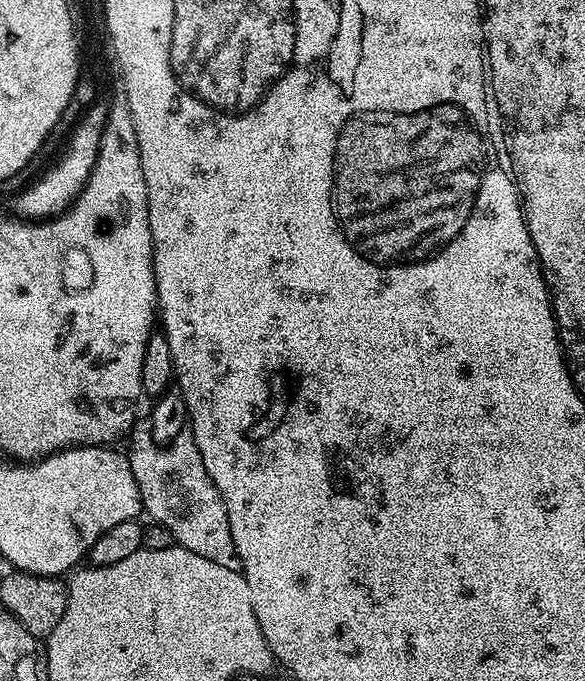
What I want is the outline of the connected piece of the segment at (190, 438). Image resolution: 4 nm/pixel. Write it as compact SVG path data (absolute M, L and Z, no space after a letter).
M140 422L133 427L127 440L126 455L130 470L134 470L134 482L138 482L140 503L146 516L148 512L147 519L153 524L166 526L179 547L202 554L202 558L210 558L210 562L218 562L218 566L241 571L222 494L218 486L214 486L202 462L191 427L183 428L178 438L168 444L160 444L154 438L151 427Z

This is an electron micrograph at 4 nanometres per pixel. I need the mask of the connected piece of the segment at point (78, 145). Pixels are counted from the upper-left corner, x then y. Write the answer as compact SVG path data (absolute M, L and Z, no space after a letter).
M96 102L92 104L80 116L78 123L67 137L68 149L61 154L60 161L41 180L34 181L21 196L20 193L13 195L12 210L17 217L39 222L53 216L59 216L60 213L65 212L72 205L76 195L84 189L84 183L90 178L90 174L96 165L102 134L108 121L108 109L109 105L107 103Z

